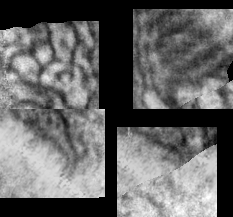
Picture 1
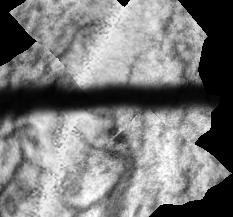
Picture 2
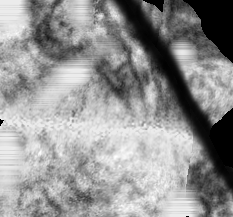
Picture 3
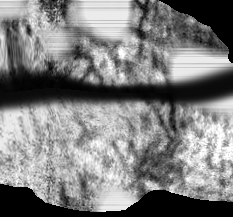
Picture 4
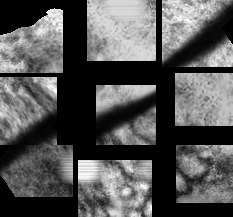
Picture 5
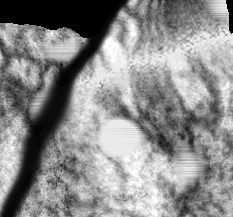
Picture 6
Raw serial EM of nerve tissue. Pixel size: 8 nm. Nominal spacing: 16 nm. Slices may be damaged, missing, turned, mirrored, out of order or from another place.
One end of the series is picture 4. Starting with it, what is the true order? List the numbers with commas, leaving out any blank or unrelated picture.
4, 3, 5, 1, 2, 6

